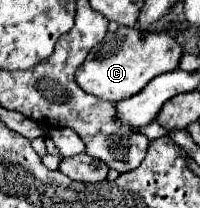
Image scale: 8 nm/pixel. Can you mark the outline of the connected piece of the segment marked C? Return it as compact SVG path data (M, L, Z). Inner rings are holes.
M119 26L117 32L107 32L107 36L87 54L85 62L75 72L75 80L87 94L109 102L119 102L139 94L155 76L175 70L181 56L183 48L165 32L143 34L137 28Z

